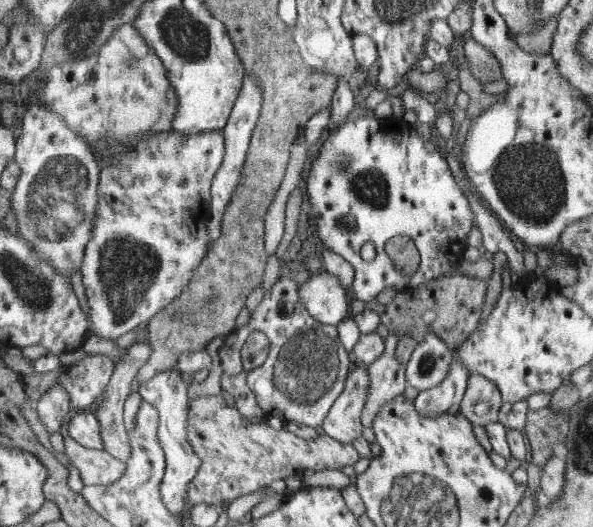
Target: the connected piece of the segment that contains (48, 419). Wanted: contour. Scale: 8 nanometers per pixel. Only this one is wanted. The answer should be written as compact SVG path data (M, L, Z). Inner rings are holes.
M58 384L35 405L39 419L47 427L49 435L57 433L61 429L61 423L65 423L65 419L69 419L74 413L70 394Z

